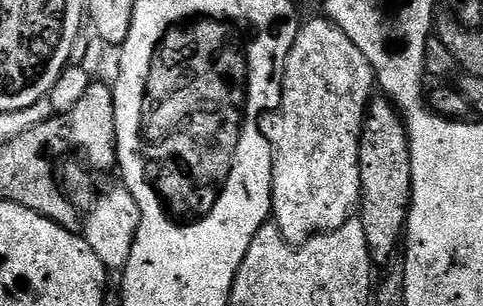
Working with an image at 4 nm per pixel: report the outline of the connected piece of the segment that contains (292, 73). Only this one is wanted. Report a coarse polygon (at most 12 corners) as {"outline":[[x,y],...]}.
{"outline":[[306,20],[268,118],[290,243],[361,204],[363,51]]}

